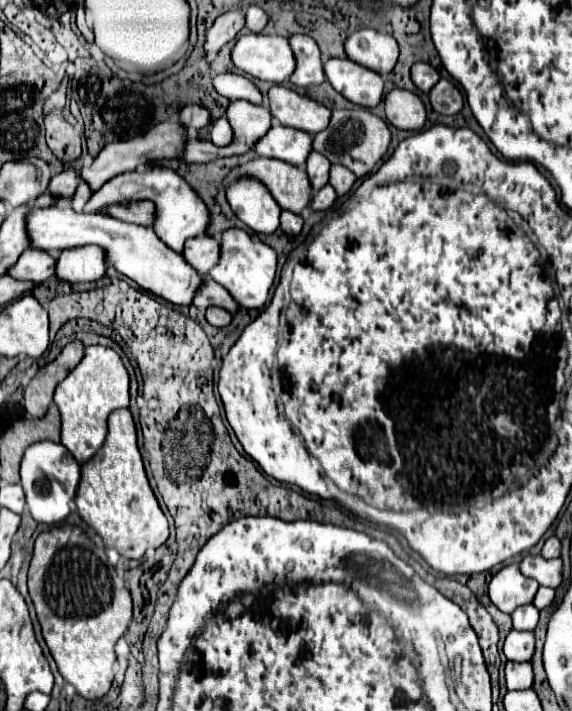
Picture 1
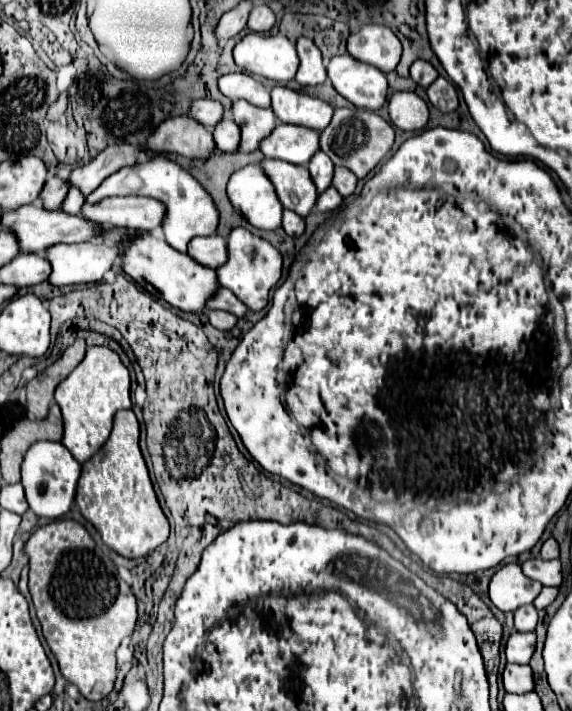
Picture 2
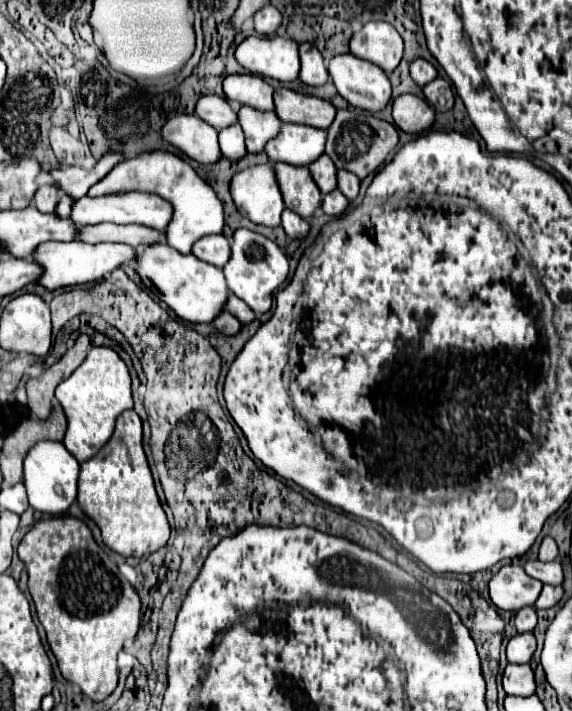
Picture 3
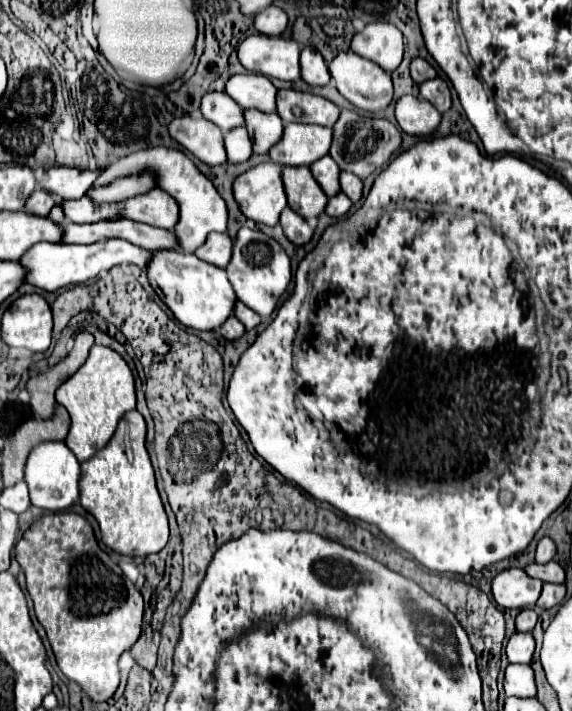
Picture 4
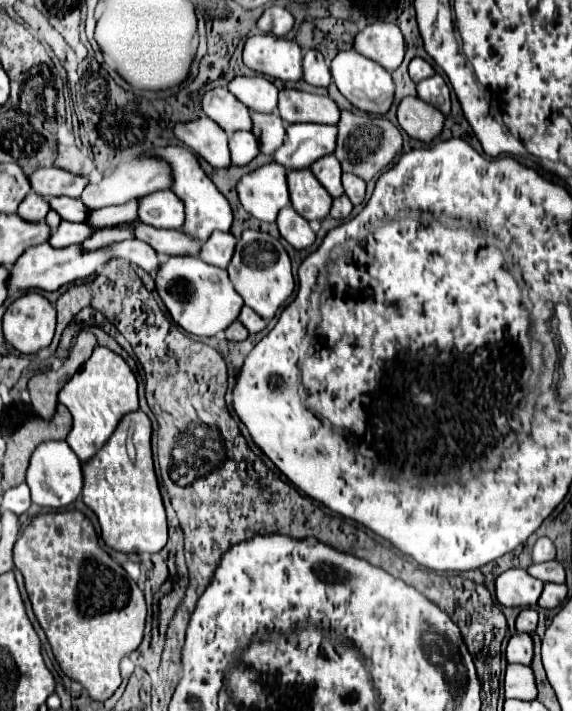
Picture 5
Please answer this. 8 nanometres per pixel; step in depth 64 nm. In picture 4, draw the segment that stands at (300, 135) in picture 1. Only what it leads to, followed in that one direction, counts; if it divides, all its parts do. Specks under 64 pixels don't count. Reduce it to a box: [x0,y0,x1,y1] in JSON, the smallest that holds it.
[270,124,332,166]

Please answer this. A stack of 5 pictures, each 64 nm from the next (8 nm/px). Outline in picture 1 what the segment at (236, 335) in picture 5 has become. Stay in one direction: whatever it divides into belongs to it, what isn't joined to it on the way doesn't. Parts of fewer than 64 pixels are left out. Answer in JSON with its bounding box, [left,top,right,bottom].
[206,308,232,328]

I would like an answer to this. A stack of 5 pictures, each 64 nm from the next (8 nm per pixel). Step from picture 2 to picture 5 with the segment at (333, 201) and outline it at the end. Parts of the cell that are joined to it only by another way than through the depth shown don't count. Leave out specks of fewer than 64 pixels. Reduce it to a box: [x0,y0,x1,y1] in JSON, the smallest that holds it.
[330,194,352,220]

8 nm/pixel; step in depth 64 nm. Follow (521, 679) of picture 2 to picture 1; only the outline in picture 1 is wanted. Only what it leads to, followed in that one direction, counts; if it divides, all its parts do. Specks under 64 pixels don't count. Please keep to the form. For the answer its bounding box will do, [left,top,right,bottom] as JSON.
[504,662,532,690]

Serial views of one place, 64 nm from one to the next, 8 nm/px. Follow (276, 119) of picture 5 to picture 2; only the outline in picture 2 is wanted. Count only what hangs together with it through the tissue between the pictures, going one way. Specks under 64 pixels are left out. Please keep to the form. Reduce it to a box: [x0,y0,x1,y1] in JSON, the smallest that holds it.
[232,100,276,152]

